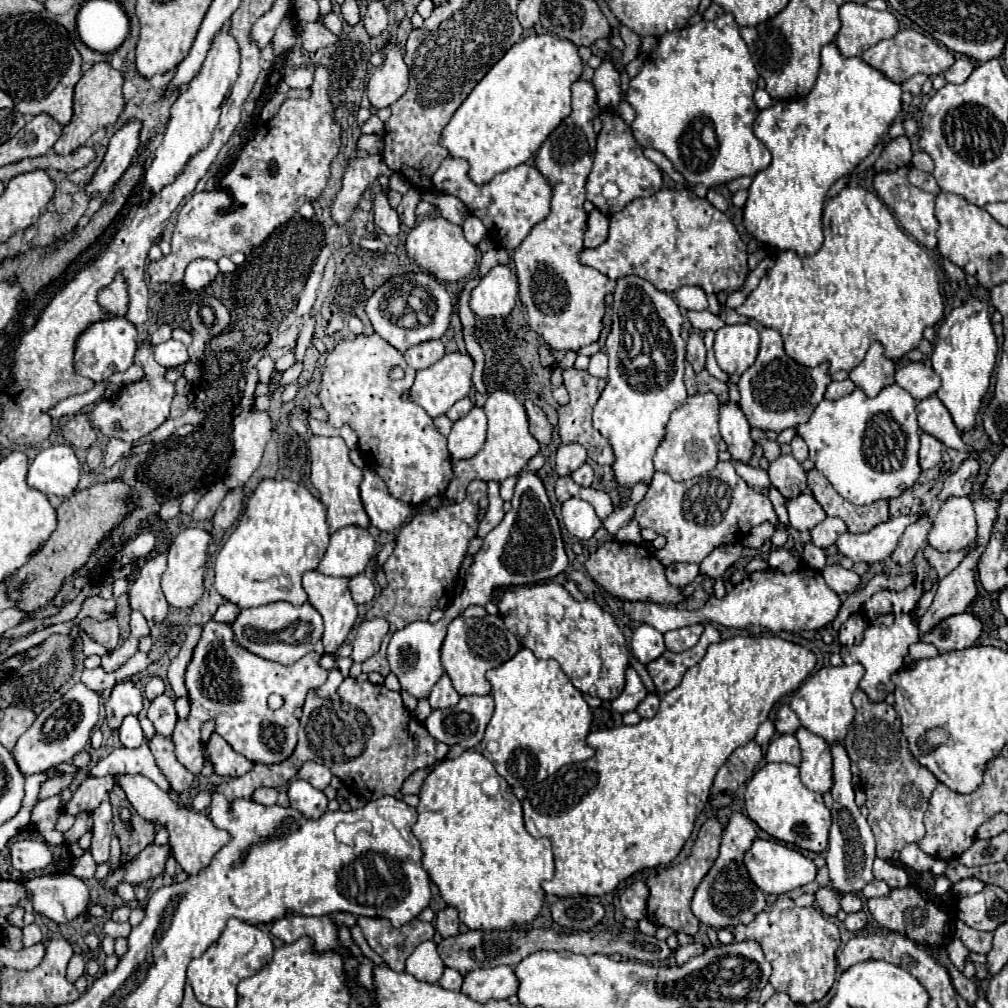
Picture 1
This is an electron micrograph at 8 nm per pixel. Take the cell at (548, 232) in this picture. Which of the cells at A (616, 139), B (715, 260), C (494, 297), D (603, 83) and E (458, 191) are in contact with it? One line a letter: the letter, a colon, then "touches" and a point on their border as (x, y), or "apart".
A: touches (591, 168)
B: touches (594, 268)
C: touches (517, 282)
D: touches (595, 90)
E: touches (547, 213)

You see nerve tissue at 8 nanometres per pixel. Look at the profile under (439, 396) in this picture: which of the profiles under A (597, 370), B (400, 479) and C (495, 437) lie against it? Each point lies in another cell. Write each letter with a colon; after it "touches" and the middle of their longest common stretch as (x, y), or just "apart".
A: apart
B: touches (415, 401)
C: apart

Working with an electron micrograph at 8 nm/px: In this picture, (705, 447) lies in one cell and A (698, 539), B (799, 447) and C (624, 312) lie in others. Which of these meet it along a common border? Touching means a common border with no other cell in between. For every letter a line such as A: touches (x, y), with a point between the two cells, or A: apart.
A: touches (689, 479)
B: apart
C: touches (664, 432)

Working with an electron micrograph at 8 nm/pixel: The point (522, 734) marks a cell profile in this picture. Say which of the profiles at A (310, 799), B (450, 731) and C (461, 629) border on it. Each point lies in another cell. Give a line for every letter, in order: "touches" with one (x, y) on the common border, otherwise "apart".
A: apart
B: touches (489, 719)
C: touches (498, 666)

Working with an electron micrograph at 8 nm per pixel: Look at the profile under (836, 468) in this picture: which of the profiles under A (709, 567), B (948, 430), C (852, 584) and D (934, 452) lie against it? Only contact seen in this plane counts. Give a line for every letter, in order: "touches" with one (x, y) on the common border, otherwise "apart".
A: apart
B: touches (916, 417)
C: apart
D: touches (918, 451)

